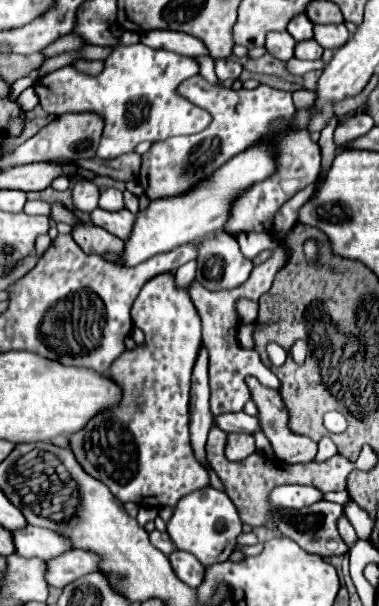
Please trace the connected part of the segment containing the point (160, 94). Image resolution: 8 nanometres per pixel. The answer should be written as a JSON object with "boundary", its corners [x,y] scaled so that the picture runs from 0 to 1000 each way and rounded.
{"boundary":[[[301,66],[290,76],[301,76],[301,86],[274,99],[274,116],[259,125],[227,125],[190,109],[169,109],[90,135],[106,175],[127,188],[248,185],[274,198],[274,218],[253,251],[259,261],[296,264],[317,254],[354,251],[380,231],[422,234],[454,224],[522,221],[559,201],[559,191],[544,182],[470,155],[470,142],[485,132],[528,122],[517,96],[406,83],[375,69],[317,76]]]}

